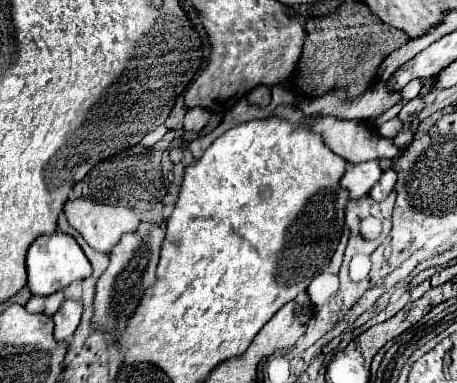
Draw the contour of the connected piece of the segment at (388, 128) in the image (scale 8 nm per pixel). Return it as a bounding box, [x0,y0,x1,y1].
[377,119,403,137]

